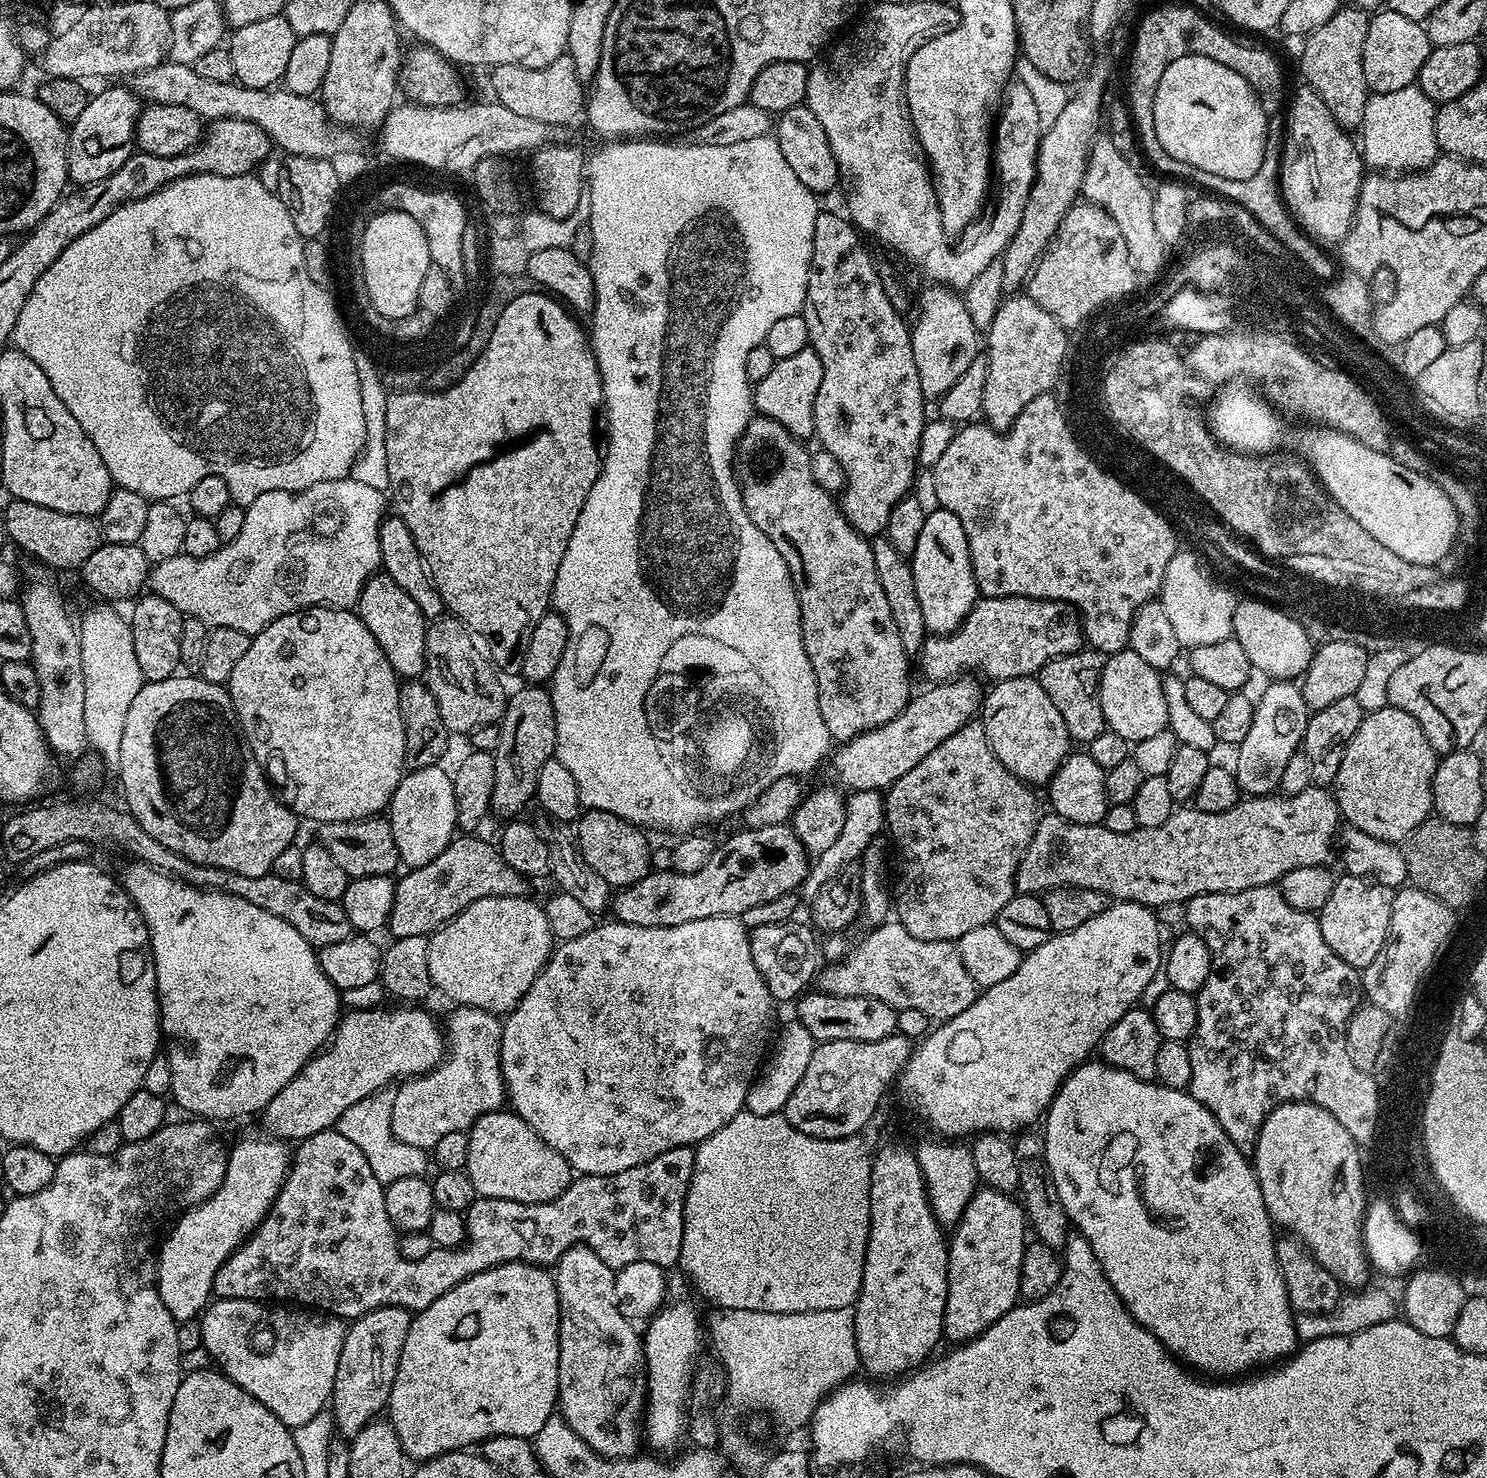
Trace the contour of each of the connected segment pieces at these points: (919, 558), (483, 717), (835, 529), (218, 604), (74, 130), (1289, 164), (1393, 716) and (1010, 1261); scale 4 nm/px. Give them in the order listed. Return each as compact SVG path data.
M942 507L928 513L922 534L918 534L918 546L911 554L910 563L914 574L914 590L918 590L922 618L929 633L947 636L967 618L978 599L966 530L962 530L962 522L954 513Z
M445 614L428 624L426 683L434 694L434 702L438 702L438 710L442 710L442 722L449 733L470 734L475 728L503 721L509 693L504 692L504 684L496 675L497 669L482 651L477 637L461 620Z
M757 415L755 418L749 419L747 426L744 427L744 432L736 441L734 471L740 486L744 509L750 522L754 522L754 526L758 526L758 530L762 530L762 534L766 534L766 538L770 538L770 542L774 542L774 550L778 550L778 554L782 554L782 558L790 570L792 584L796 587L796 597L800 603L806 654L814 666L814 678L818 682L818 710L822 710L822 719L826 721L826 730L830 730L833 741L843 742L890 722L906 707L910 699L910 691L908 692L910 657L906 654L906 650L898 638L898 626L894 626L894 614L890 614L890 605L886 603L886 594L882 594L882 582L878 582L878 574L874 570L874 554L871 543L850 526L850 522L840 511L839 503L834 499L833 493L815 481L809 468L810 452L809 450L807 452L800 444L803 443L797 437L791 436L778 422L769 420L766 416Z
M351 478L343 480L331 480L330 482L318 482L301 492L287 492L286 490L266 490L266 494L258 494L254 502L250 502L244 508L244 521L242 522L242 534L234 538L226 545L221 546L210 558L190 558L183 554L170 558L166 562L155 565L151 569L147 587L154 595L160 595L168 599L178 608L184 616L193 616L212 628L233 628L249 634L260 632L270 622L282 618L291 612L299 612L305 608L346 608L355 609L360 602L360 595L364 584L372 576L377 575L380 563L380 524L384 521L386 509L384 509L385 493L372 486L366 486Z
M131 87L108 88L105 92L100 92L89 99L86 110L78 114L76 120L71 121L68 132L68 143L66 151L68 153L68 178L73 185L87 186L103 182L110 173L118 170L122 162L126 162L134 151L134 141L136 139L136 118L142 111L141 101L138 99Z
M1300 86L1293 96L1291 93L1290 103L1286 108L1284 151L1280 153L1280 197L1284 199L1284 204L1297 224L1313 240L1323 242L1325 245L1332 243L1335 245L1343 240L1345 234L1352 228L1358 194L1366 175L1366 165L1361 149L1357 141L1355 144L1348 136L1351 135L1337 122L1334 114L1330 114L1326 102L1318 98L1314 89Z
M1385 706L1367 713L1358 726L1346 754L1342 754L1342 766L1338 766L1334 799L1340 815L1351 827L1362 830L1379 840L1403 842L1422 821L1433 815L1432 783L1436 773L1438 754L1430 746L1422 726L1406 710Z
M987 1186L970 1198L964 1217L955 1225L948 1244L948 1293L943 1339L967 1342L980 1336L998 1318L1017 1307L1026 1217L1019 1199Z

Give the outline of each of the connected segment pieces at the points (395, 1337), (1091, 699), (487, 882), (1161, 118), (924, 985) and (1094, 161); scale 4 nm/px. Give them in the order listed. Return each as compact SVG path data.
M386 1306L370 1310L347 1325L330 1401L334 1428L339 1435L345 1438L357 1436L387 1409L390 1390L398 1374L398 1362L402 1358L402 1342L406 1342L412 1318L413 1313L406 1308Z
M1081 650L1046 662L1046 666L1042 666L1038 673L1042 690L1046 690L1050 702L1054 702L1058 714L1062 714L1062 722L1066 722L1066 730L1073 741L1080 746L1087 746L1091 740L1098 738L1098 734L1106 731L1100 697L1100 679L1105 659L1105 653Z
M476 834L457 835L433 861L417 868L409 867L404 873L404 877L396 880L394 906L386 925L395 938L428 936L476 900L491 896L528 896L530 892L529 877L511 868L495 843L487 844Z
M1183 56L1170 62L1154 94L1154 130L1158 134L1158 142L1162 142L1162 150L1166 150L1170 158L1178 158L1178 162L1186 162L1222 178L1249 180L1258 174L1268 137L1268 118L1268 113L1260 105L1259 96L1242 74L1205 56Z
M881 922L871 931L872 933L861 944L853 943L849 947L844 959L825 963L819 969L814 980L815 987L819 991L839 996L878 998L897 1010L909 1008L912 1012L921 1012L922 1015L929 1016L932 1022L943 1022L954 1018L975 1002L978 985L974 978L970 978L966 966L962 966L960 949L953 941L914 938L914 934L906 931L899 922Z
M1104 134L1093 140L1092 150L1088 154L1088 169L1084 175L1082 196L1085 201L1099 204L1114 219L1125 226L1135 248L1136 256L1143 260L1147 269L1164 268L1160 263L1161 241L1159 232L1154 228L1154 206L1152 205L1153 189L1144 185L1138 168L1131 165L1115 146L1111 135Z

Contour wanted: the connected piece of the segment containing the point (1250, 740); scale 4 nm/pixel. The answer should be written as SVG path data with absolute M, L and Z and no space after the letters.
M1272 682L1255 701L1254 722L1250 722L1250 730L1246 738L1239 744L1234 763L1236 780L1240 783L1241 793L1249 797L1266 796L1280 788L1282 772L1286 770L1286 762L1297 755L1304 742L1304 731L1308 725L1310 709L1302 698L1299 687L1292 682Z

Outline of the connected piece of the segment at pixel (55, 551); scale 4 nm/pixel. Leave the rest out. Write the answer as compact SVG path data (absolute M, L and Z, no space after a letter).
M15 498L9 501L4 512L4 528L9 538L52 568L79 570L102 542L99 523L91 516L66 514L62 510L50 510L46 506Z

